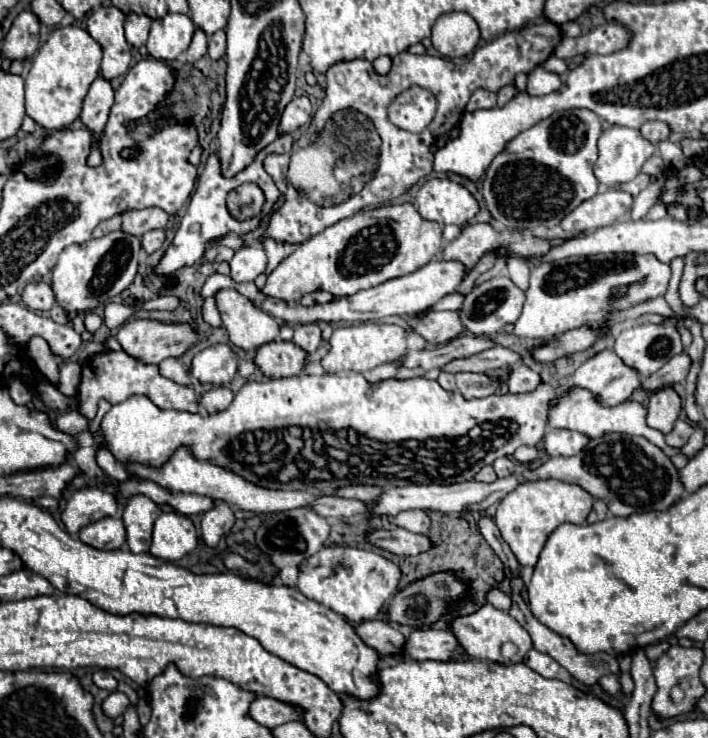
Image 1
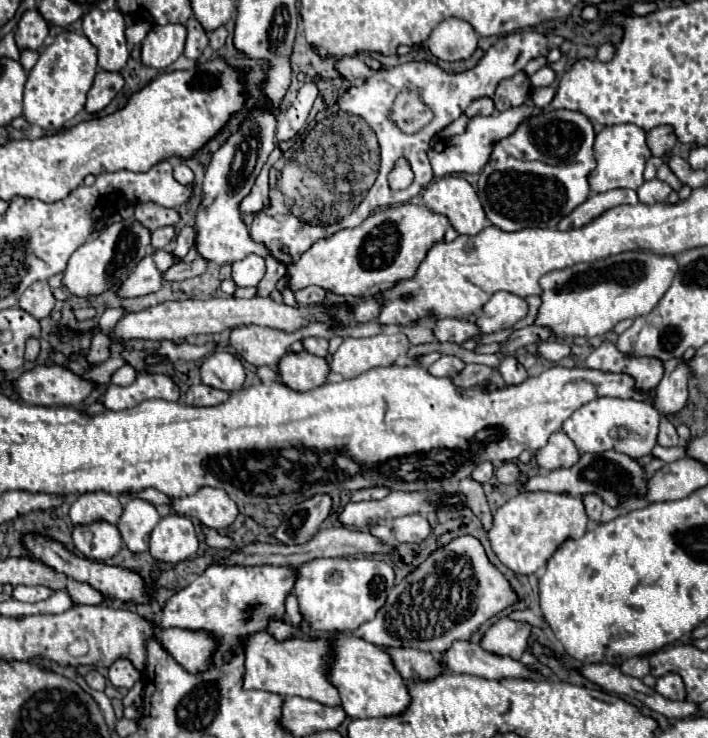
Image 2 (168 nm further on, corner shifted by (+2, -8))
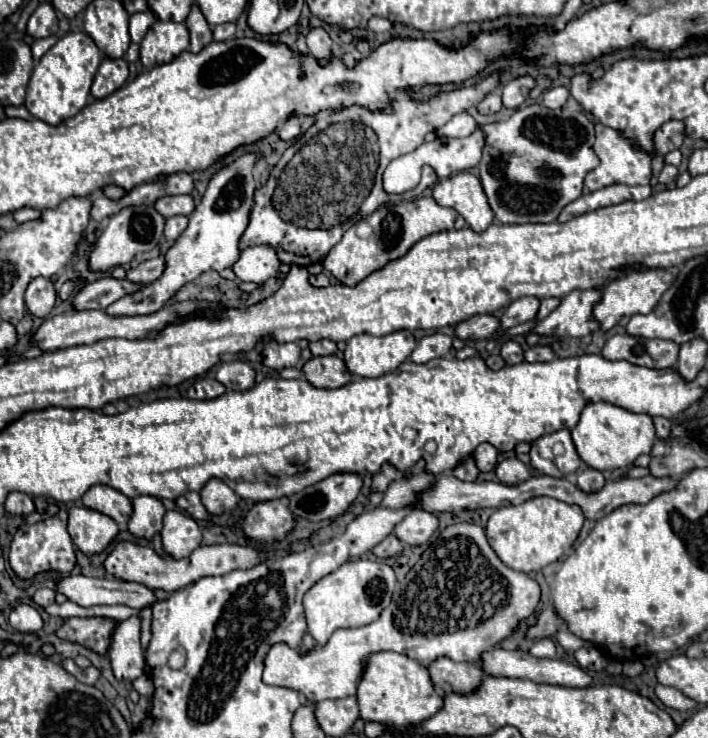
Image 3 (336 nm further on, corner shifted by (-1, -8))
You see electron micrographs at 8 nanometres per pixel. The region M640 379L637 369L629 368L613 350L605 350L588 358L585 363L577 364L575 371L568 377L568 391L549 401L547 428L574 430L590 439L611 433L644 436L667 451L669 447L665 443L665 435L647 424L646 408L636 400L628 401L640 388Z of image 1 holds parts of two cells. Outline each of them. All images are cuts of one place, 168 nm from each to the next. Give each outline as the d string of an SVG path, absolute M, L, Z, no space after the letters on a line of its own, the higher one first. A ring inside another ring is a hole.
M605 350L588 358L585 363L579 363L575 371L568 377L567 386L583 388L593 394L597 403L605 407L615 407L628 401L640 388L640 374L637 369L629 368L613 350Z
M568 386L568 391L552 398L548 403L547 428L567 429L581 432L588 438L601 437L604 434L622 433L631 436L644 436L646 440L653 442L659 448L667 451L665 435L659 430L649 427L646 421L647 410L636 400L625 401L618 406L609 408L597 403L591 392L583 388Z

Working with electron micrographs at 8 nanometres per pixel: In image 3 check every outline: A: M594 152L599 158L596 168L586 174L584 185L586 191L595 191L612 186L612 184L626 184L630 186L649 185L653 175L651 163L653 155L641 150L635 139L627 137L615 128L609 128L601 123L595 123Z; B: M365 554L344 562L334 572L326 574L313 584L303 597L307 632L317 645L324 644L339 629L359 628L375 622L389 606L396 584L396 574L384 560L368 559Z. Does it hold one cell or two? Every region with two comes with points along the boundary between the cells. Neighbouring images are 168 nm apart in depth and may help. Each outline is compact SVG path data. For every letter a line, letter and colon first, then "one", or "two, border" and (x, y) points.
A: one
B: one

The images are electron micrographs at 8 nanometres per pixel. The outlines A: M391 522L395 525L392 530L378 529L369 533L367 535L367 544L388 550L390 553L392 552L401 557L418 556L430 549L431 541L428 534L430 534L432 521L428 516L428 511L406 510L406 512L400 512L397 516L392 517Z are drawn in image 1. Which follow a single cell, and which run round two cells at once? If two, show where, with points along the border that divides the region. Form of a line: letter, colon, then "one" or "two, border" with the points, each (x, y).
A: two, border (395, 526), (411, 531), (427, 535)

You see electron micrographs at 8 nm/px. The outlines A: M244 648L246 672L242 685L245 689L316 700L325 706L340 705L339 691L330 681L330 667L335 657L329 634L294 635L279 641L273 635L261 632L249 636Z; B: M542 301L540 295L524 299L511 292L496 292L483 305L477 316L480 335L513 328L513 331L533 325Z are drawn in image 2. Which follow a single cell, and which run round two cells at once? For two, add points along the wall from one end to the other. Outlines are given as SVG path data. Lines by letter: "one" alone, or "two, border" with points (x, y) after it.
A: one
B: two, border (526, 299), (527, 314), (513, 327)

